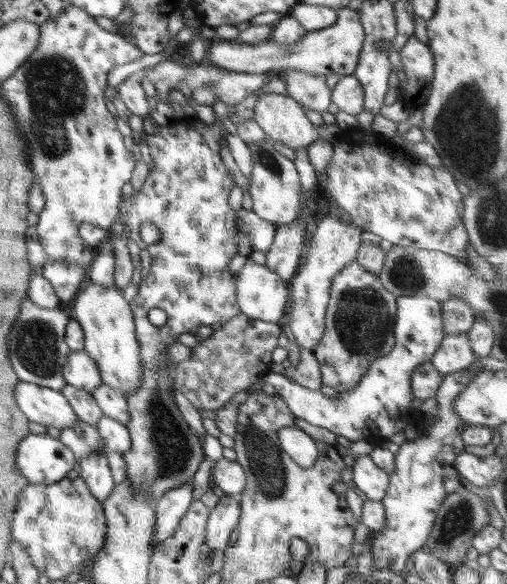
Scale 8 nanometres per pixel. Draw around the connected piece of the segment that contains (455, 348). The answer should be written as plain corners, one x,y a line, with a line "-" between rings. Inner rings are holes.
446,334
430,362
443,375
470,367
476,361
468,334

